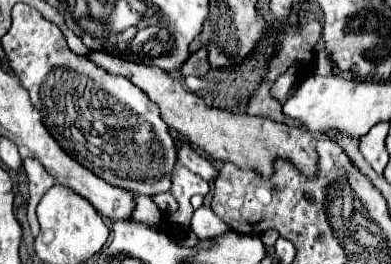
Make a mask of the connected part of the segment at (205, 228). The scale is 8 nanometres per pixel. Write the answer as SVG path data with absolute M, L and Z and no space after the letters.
M200 206L198 210L194 210L192 222L190 222L190 230L198 238L214 238L216 234L224 234L230 228L212 212L210 206Z

